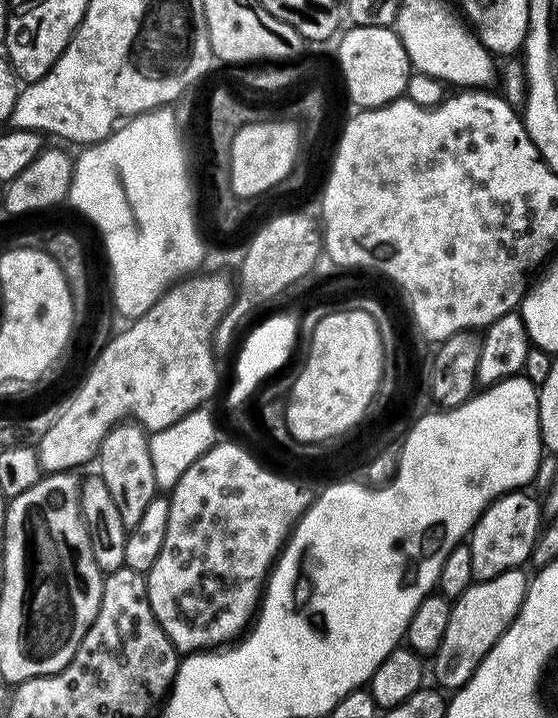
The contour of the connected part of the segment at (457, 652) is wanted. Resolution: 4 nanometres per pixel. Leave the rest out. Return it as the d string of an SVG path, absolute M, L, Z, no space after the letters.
M523 567L511 568L498 574L498 578L473 582L462 595L455 597L451 605L450 622L446 622L446 634L442 634L442 646L434 657L435 683L441 689L463 688L498 638L502 638L502 634L512 625L528 593L530 576L524 571Z

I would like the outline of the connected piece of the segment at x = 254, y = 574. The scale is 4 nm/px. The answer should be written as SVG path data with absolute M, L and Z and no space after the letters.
M217 442L178 478L167 499L169 517L162 548L146 573L148 601L172 649L188 658L234 639L251 622L260 604L268 571L275 566L280 551L283 548L285 551L294 529L308 511L310 496L298 486L284 484L260 471L236 442Z

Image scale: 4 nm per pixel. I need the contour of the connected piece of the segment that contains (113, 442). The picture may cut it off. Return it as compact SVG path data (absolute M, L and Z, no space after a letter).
M134 422L113 425L110 434L103 439L96 459L96 466L100 468L98 477L102 479L114 504L116 504L126 530L134 528L140 522L144 510L158 492L148 441L147 433Z

